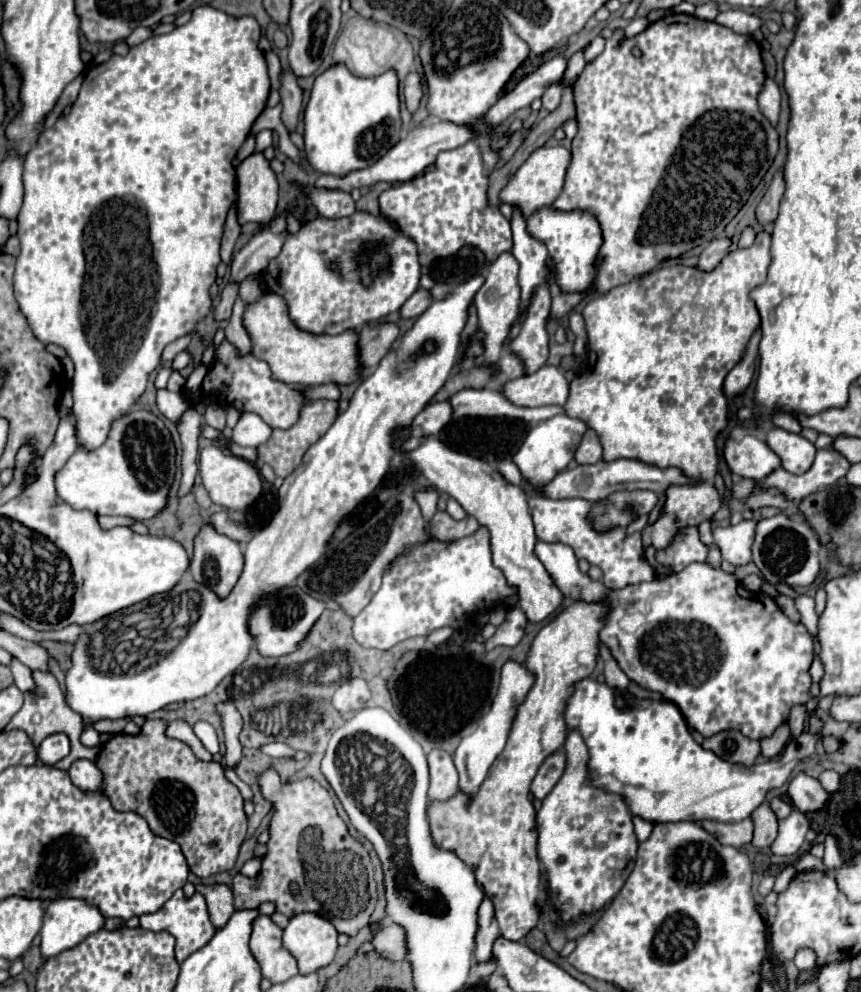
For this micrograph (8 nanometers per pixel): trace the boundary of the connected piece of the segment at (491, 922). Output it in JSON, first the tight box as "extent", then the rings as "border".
{"extent":[474,897,500,963],"border":[[[488,897],[480,905],[478,925],[480,925],[480,929],[476,933],[476,953],[474,953],[474,959],[478,963],[492,961],[492,945],[494,945],[496,937],[500,937],[500,929],[498,929],[496,917],[494,917],[492,901],[488,901]]]}

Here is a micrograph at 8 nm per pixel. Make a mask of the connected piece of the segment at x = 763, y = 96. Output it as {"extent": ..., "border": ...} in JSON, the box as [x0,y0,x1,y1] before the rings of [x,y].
{"extent":[758,79,780,125],"border":[[[766,79],[762,91],[758,93],[758,107],[762,115],[776,125],[778,123],[778,113],[780,113],[780,89],[774,83],[774,79]]]}

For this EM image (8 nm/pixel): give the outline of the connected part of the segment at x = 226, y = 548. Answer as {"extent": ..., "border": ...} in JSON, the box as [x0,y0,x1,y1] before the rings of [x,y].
{"extent":[190,525,244,599],"border":[[[202,525],[200,533],[196,537],[196,543],[194,543],[194,557],[192,557],[192,565],[190,565],[190,573],[192,573],[194,581],[206,585],[220,599],[224,599],[234,589],[234,585],[242,573],[242,567],[244,567],[244,553],[242,553],[240,545],[234,539],[216,533],[212,529],[212,525]]]}

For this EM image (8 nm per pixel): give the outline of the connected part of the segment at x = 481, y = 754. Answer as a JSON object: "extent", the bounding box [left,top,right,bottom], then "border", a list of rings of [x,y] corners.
{"extent":[454,661,534,795],"border":[[[508,661],[502,667],[500,689],[498,689],[498,695],[492,701],[490,711],[480,719],[476,731],[460,741],[460,745],[454,753],[454,763],[456,763],[456,769],[460,773],[460,789],[464,793],[468,793],[468,795],[476,793],[476,789],[480,787],[484,777],[488,775],[488,769],[492,767],[496,757],[502,753],[502,749],[506,745],[506,739],[508,739],[508,733],[510,733],[510,725],[512,725],[512,719],[514,719],[516,707],[524,701],[524,695],[530,691],[532,681],[534,681],[534,677],[528,673],[528,669],[524,665]]]}

